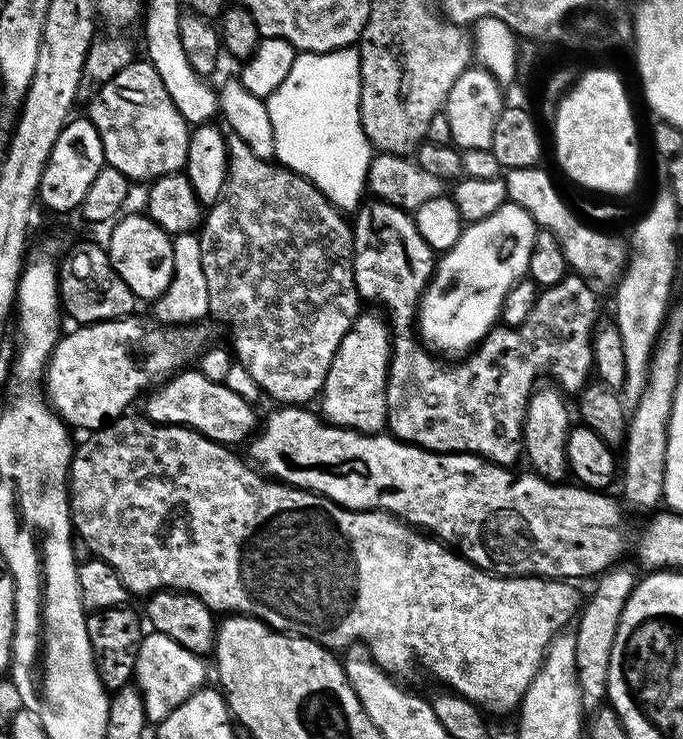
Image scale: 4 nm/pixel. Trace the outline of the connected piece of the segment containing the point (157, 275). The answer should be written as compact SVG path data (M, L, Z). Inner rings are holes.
M147 214L140 216L121 215L112 225L110 242L106 247L114 270L130 286L137 301L157 301L172 282L174 268L173 237L163 232Z

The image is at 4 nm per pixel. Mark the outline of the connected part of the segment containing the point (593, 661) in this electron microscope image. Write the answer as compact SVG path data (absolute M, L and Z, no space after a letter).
M616 566L603 573L595 581L596 589L592 597L587 597L579 615L574 635L576 637L576 673L580 683L580 695L584 698L585 709L592 710L605 703L608 695L608 675L610 674L610 650L614 650L614 638L618 634L618 622L622 610L630 598L638 576L625 566Z

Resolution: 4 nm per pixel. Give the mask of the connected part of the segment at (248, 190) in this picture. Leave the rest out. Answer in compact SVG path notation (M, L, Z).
M229 135L226 143L228 145L226 157L228 173L222 178L219 198L207 209L198 229L202 272L206 276L209 294L208 316L216 319L220 324L225 324L232 331L230 348L234 353L234 360L250 372L250 376L254 378L254 382L260 387L265 397L269 396L270 399L277 400L276 404L280 406L304 406L308 404L307 400L314 399L315 401L321 395L335 352L343 336L352 328L352 324L362 312L362 301L356 292L352 269L352 225L347 219L344 221L345 213L334 207L304 176L299 176L297 172L292 172L271 159L256 157L254 151L250 150L250 146L236 135Z

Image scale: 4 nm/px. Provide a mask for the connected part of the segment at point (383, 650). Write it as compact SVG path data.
M144 414L130 415L120 415L108 425L89 433L85 437L88 439L75 447L69 471L69 497L75 533L90 546L98 560L115 570L133 597L147 598L153 592L161 590L188 592L197 596L213 614L228 612L224 614L253 616L255 620L269 624L274 630L286 632L289 636L301 636L329 650L348 648L361 640L362 643L368 644L367 655L385 672L404 672L417 660L430 675L437 676L445 684L445 689L472 701L477 706L485 704L496 712L519 709L526 690L540 672L548 645L569 627L568 623L573 623L574 617L581 611L582 596L580 600L580 592L576 589L579 587L575 583L567 580L547 580L545 576L495 576L493 572L484 572L447 544L417 530L413 525L405 524L399 516L392 516L389 512L354 512L351 508L334 503L330 498L319 496L317 492L296 488L292 484L269 478L243 456L244 461L236 453L238 451L229 445L212 441L192 428L156 424Z

